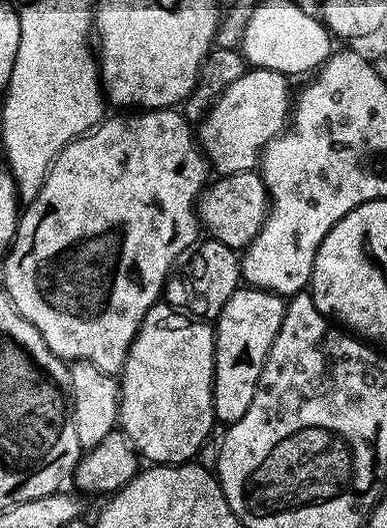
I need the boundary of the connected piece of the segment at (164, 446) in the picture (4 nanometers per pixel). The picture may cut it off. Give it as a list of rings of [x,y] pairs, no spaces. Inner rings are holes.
[[[164,300],[151,307],[127,352],[125,367],[121,369],[119,375],[121,407],[117,409],[120,429],[146,463],[180,466],[192,463],[198,457],[201,446],[211,437],[215,425],[214,368],[215,340],[213,326],[208,321],[190,320],[175,312],[174,307]]]

